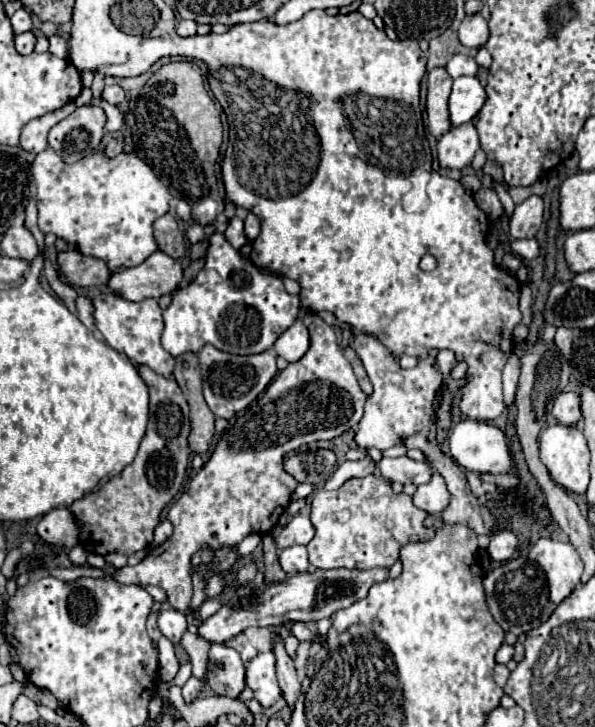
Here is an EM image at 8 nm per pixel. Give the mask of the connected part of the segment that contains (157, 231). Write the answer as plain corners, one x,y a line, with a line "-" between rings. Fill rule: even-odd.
162,215
154,221
154,239
158,249
166,255
172,255
174,259
180,259
186,253
184,235
172,215

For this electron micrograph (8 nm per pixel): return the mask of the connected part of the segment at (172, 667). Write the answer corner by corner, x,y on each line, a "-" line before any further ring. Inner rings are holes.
162,636
158,643
159,652
159,677
161,680
170,682
179,669
179,662
174,651
174,644

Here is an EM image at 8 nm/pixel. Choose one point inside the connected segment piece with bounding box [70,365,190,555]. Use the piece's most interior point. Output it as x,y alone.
121,516

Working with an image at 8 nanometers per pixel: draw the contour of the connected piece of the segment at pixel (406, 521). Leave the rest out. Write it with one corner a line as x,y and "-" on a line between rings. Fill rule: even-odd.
380,475
348,479
334,491
316,489
310,505
310,519
316,535
308,543
308,553
310,563
318,569
390,569
398,561
402,545
434,537
434,529
426,529
422,525
428,513
414,507
412,497
406,493
392,493
390,483

